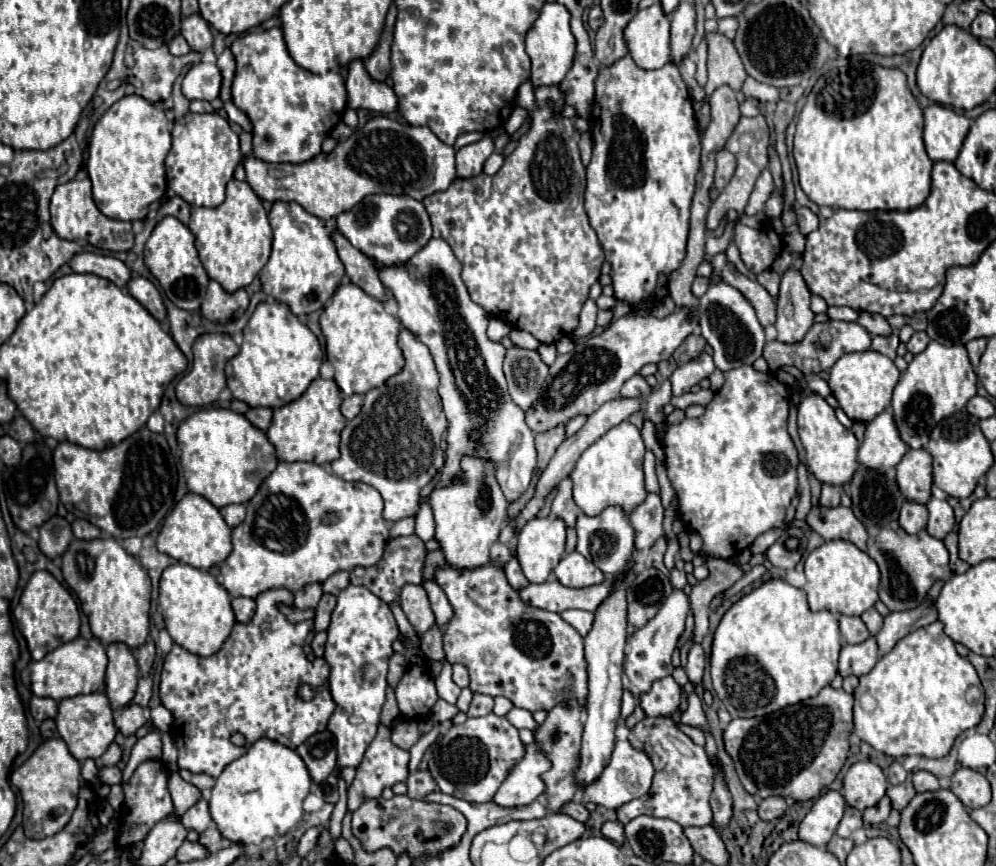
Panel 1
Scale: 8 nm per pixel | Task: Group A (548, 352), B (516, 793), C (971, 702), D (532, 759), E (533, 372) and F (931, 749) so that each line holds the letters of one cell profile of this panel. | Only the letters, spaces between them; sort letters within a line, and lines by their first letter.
A
B D
C F
E

